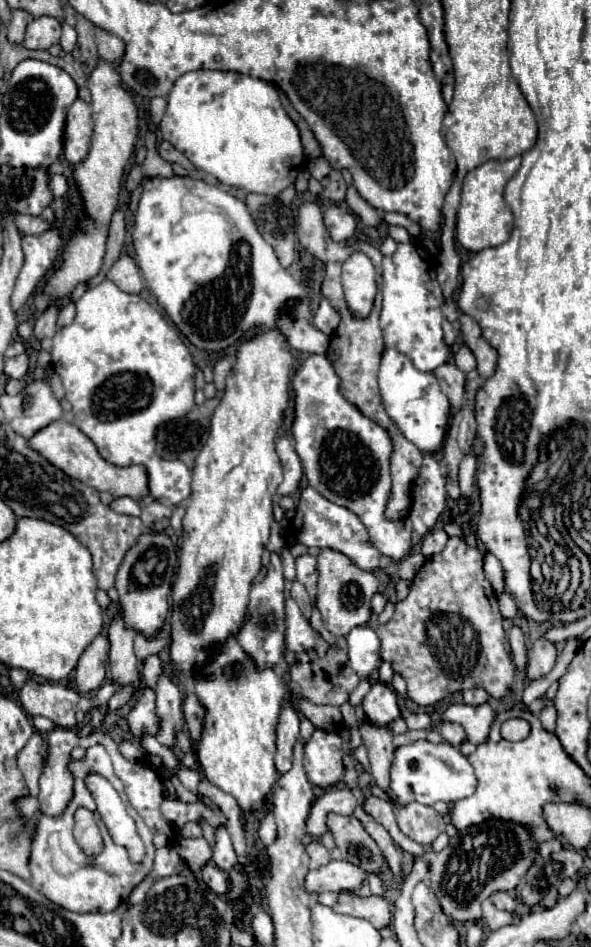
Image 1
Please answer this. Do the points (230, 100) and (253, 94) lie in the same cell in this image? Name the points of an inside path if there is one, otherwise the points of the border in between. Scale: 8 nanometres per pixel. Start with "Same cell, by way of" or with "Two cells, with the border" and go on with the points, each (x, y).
Same cell, by way of (228, 97)

